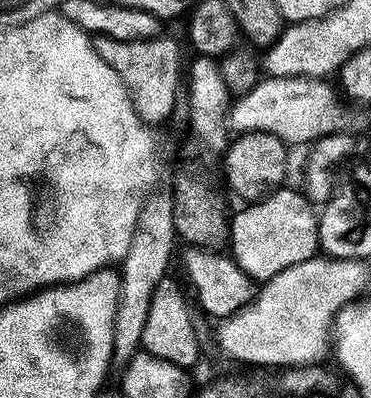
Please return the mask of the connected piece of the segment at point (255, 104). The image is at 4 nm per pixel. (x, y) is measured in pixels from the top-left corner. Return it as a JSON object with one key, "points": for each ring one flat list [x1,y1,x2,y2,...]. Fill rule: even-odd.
{"points":[[266,76,258,80,255,88,247,95,232,102,228,128,238,134,267,131,290,147,308,146,329,133,340,133,346,128,345,109,341,106,342,98,338,90,333,90,329,83,328,80,312,77]]}

